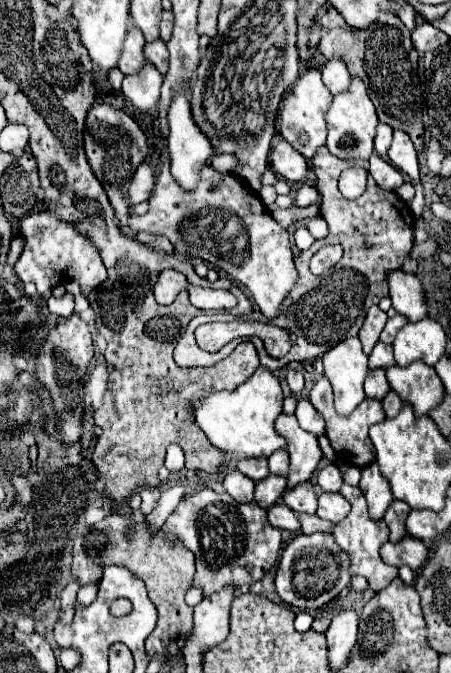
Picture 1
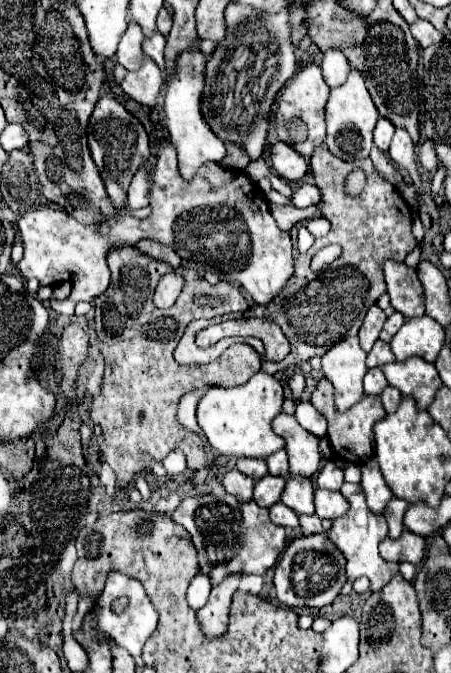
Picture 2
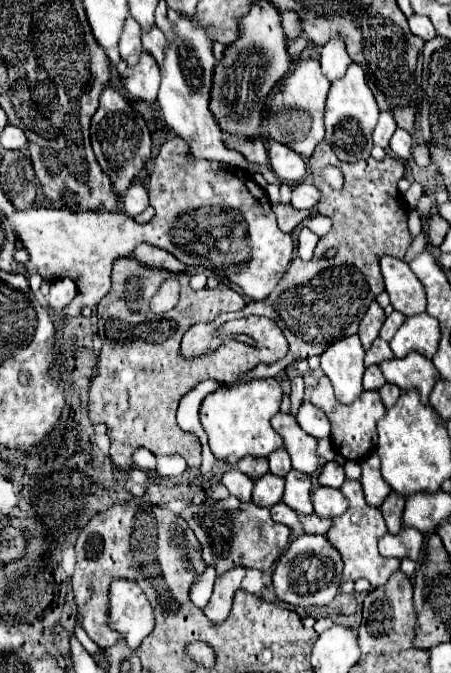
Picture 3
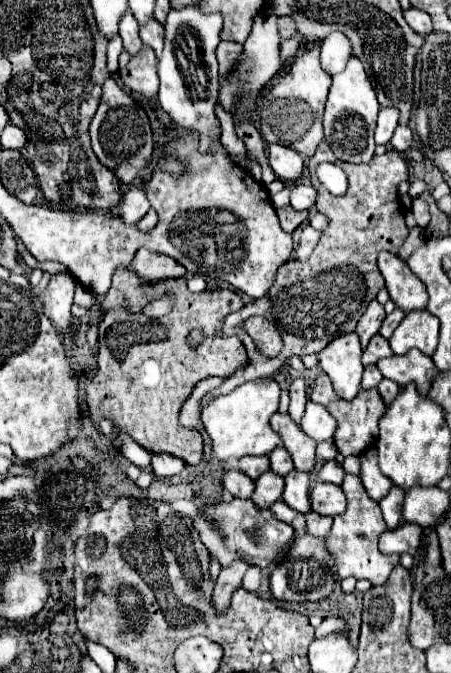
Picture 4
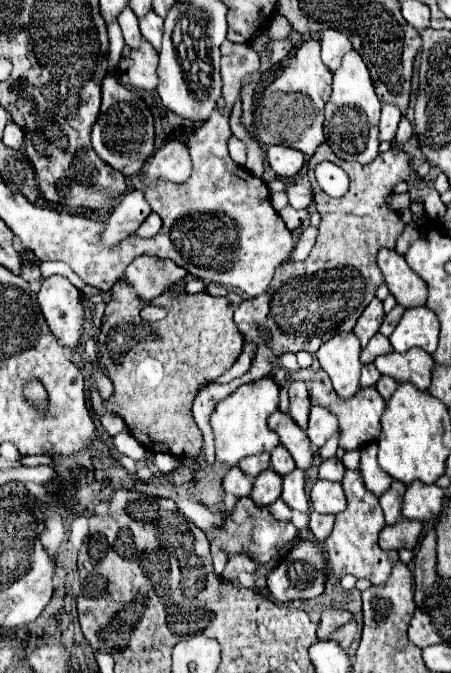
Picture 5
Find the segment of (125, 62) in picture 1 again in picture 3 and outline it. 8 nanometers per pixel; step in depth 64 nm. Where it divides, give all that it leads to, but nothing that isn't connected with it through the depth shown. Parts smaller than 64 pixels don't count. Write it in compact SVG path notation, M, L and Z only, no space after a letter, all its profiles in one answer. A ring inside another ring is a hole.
M128 16L118 46L120 46L120 56L122 56L122 60L126 60L130 66L138 62L138 58L140 58L140 54L142 54L142 50L144 50L142 44L140 44L140 32L142 32L140 24L138 24L132 16Z

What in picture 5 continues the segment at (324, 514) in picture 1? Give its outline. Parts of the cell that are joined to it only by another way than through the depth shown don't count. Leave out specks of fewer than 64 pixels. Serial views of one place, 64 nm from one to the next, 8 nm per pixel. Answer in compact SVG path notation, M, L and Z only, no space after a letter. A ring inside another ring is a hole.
M318 480L310 492L312 508L320 514L338 514L346 508L346 496L340 482Z

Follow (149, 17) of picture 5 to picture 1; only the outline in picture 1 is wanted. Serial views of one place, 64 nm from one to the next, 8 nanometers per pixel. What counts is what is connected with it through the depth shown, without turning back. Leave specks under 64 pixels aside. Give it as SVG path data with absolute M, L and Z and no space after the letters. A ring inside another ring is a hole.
M154 40L154 42L148 42L144 46L144 56L148 62L152 62L162 74L166 74L168 70L168 50L166 50L166 42L164 40Z

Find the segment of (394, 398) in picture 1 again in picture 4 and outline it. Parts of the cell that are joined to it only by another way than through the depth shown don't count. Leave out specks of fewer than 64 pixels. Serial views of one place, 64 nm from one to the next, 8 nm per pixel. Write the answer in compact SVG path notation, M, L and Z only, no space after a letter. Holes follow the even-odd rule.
M384 378L384 380L378 384L378 392L380 392L382 400L384 400L386 404L390 404L390 402L396 398L396 394L400 392L400 386L398 386L396 382L392 382L392 380Z

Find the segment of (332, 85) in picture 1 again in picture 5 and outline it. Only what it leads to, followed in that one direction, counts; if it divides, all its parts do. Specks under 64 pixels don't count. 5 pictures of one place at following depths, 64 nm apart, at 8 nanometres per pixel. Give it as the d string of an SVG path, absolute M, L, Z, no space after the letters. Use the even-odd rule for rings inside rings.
M324 30L320 32L320 44L322 44L322 62L334 72L340 66L342 56L352 50L350 40L336 30Z

